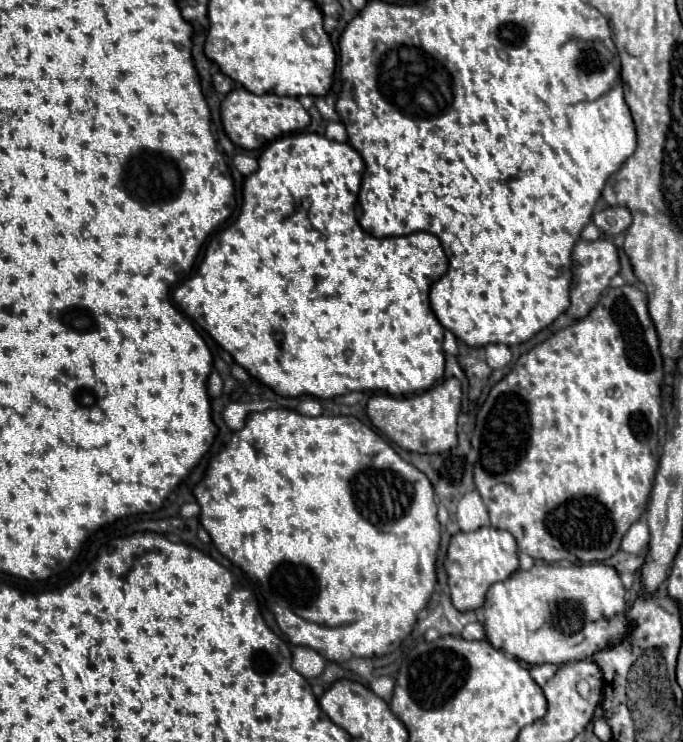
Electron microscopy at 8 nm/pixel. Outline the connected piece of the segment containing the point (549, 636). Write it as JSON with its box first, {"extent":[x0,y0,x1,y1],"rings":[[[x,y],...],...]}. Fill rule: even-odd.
{"extent":[482,563,628,665],"rings":[[[536,563],[528,571],[518,569],[508,579],[498,581],[488,589],[482,611],[488,643],[530,665],[562,665],[568,661],[586,659],[596,651],[618,643],[628,631],[628,623],[624,619],[624,585],[616,569],[604,563],[586,563],[570,567]]]}

